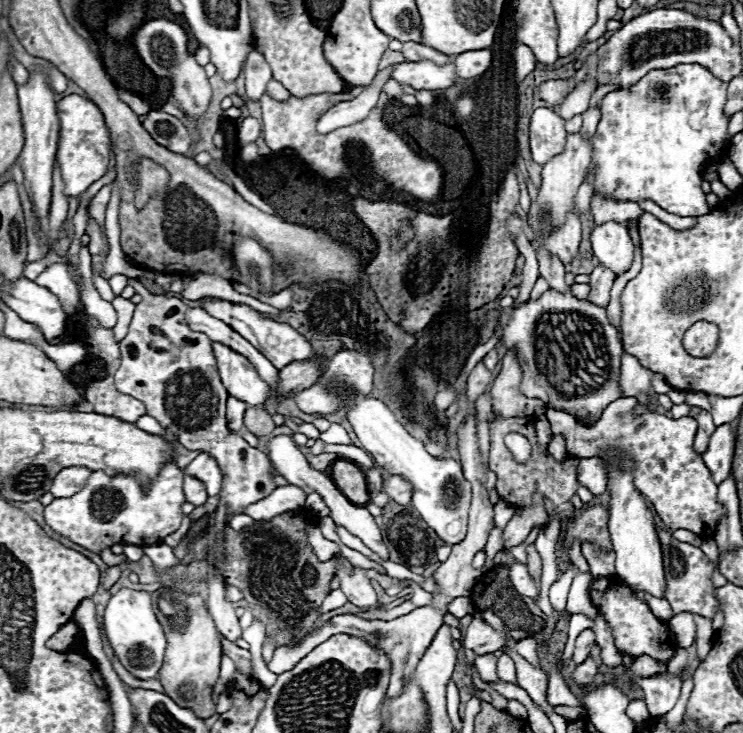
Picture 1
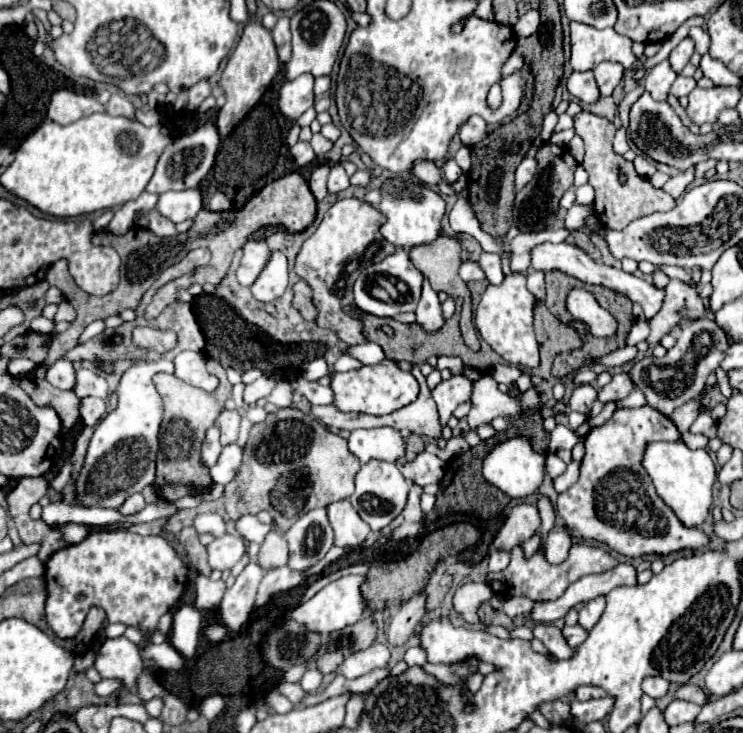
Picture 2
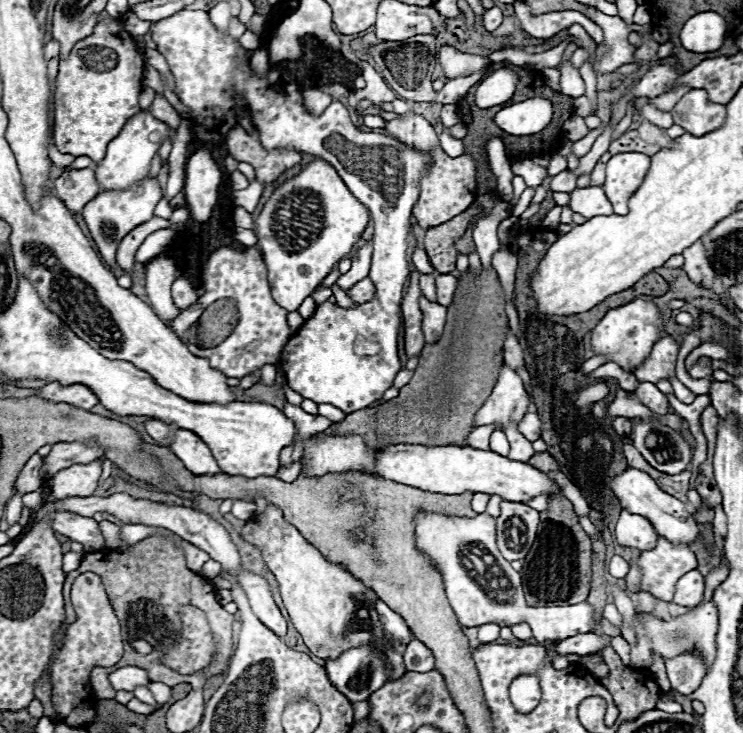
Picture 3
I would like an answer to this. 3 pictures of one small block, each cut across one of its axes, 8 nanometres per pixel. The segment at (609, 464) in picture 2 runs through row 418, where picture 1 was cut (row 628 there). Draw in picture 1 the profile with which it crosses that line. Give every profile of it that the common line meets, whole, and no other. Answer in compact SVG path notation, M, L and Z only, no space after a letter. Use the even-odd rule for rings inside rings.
M616 574L598 576L596 580L592 580L590 600L598 608L598 612L604 616L604 620L610 624L614 644L616 644L620 654L628 654L628 656L634 656L634 658L646 654L646 656L652 656L658 662L670 662L672 660L672 656L678 650L676 636L672 634L668 624L664 624L660 618L656 618L650 612L648 602L636 598L632 594L630 586L626 586Z

